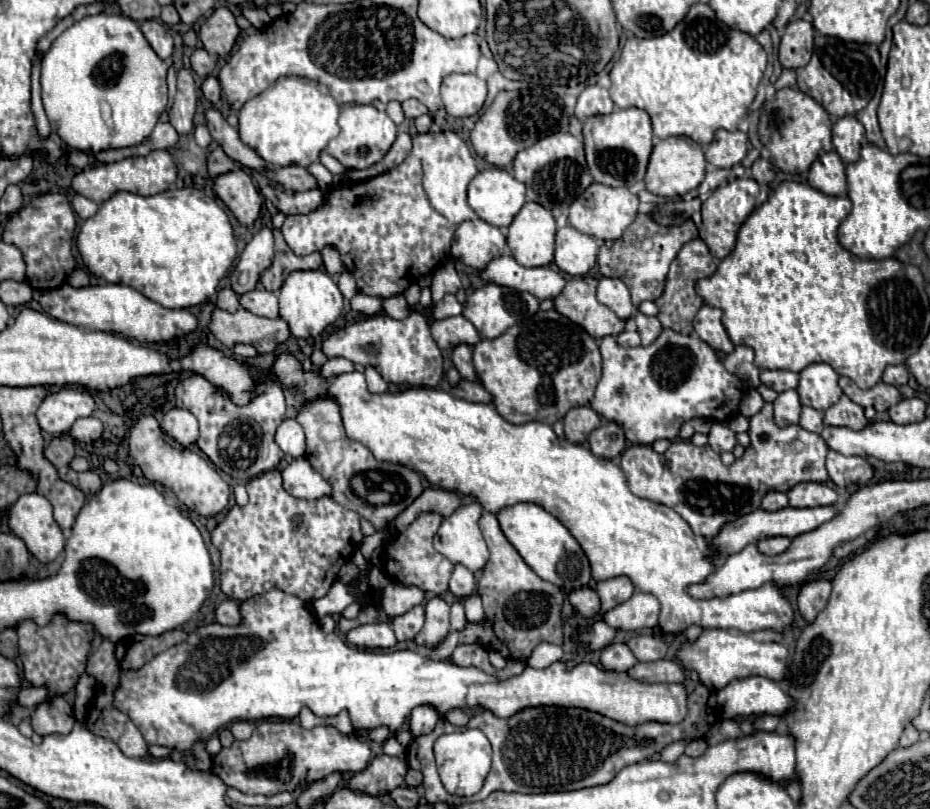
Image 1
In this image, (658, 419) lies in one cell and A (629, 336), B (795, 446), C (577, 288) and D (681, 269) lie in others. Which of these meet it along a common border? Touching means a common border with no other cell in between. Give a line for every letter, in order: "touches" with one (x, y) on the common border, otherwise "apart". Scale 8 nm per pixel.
A: touches (625, 346)
B: touches (642, 444)
C: touches (607, 335)
D: touches (678, 331)

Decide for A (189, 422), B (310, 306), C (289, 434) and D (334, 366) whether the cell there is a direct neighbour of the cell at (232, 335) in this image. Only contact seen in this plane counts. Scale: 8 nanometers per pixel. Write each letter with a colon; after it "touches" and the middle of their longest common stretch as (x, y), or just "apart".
A: apart
B: touches (286, 324)
C: apart
D: apart

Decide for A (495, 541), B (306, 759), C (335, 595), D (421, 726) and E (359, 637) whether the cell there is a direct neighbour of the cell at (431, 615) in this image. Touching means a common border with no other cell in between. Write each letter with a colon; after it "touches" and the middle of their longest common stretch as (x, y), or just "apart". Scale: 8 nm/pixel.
A: touches (440, 640)
B: apart
C: apart
D: apart
E: apart

